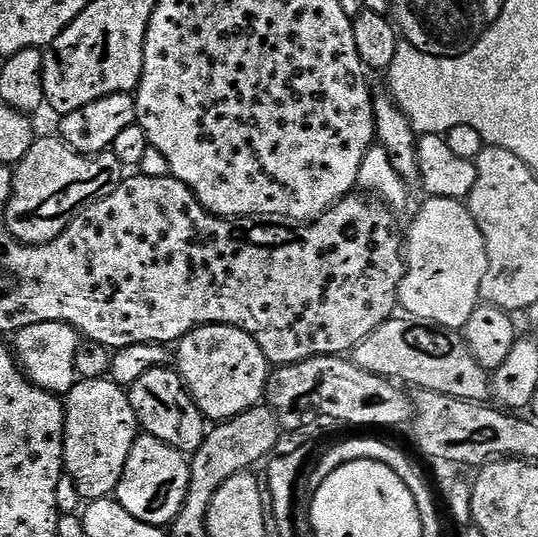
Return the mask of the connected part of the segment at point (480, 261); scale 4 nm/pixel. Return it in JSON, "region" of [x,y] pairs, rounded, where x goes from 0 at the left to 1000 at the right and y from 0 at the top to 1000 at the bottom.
{"region":[[[792,367],[786,376],[762,419],[762,428],[757,425],[751,434],[755,510],[743,527],[740,564],[760,588],[781,598],[838,616],[859,616],[864,615],[877,579],[892,566],[900,512],[907,505],[907,467],[900,438],[861,376],[816,367]]]}

